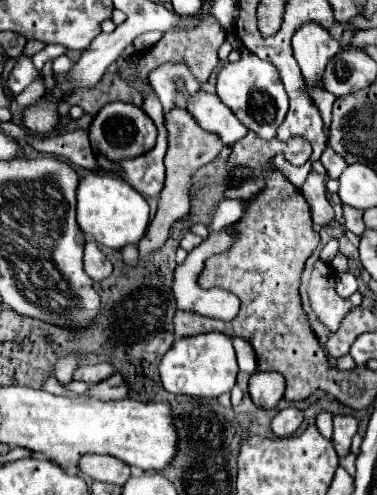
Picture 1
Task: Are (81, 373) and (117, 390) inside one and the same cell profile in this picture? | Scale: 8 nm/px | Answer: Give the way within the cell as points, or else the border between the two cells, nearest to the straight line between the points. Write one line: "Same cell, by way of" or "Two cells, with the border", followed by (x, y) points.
Two cells, with the border (89, 385), (99, 384), (100, 382), (102, 382), (102, 380), (106, 380), (106, 378), (113, 376), (113, 373), (115, 373)

